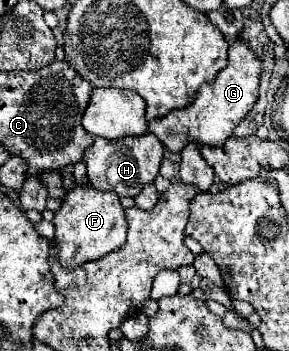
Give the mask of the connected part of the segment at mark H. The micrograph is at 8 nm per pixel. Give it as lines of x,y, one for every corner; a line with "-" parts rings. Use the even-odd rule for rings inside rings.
139,135
139,137
123,137
117,141
95,139
95,143
85,151
85,165
89,183
97,191
113,191
121,197
137,197
145,183
153,183
159,173
163,159
163,145
153,135

